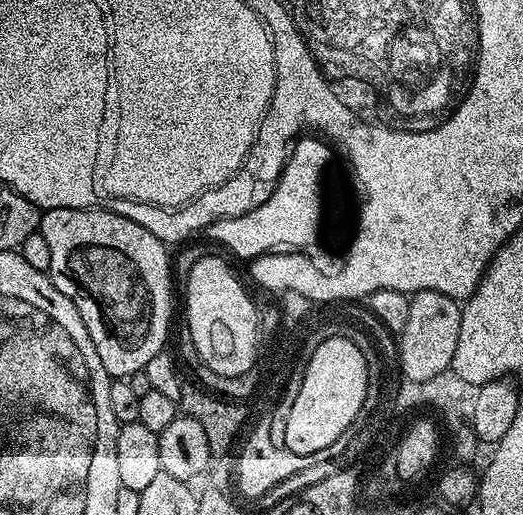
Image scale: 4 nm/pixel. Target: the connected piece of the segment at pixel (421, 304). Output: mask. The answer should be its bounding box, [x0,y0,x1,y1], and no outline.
[398,290,461,380]

